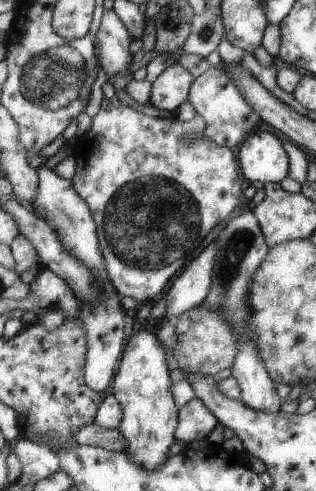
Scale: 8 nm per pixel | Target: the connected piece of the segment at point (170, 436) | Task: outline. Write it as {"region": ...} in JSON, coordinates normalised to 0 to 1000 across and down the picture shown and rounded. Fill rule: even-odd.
{"region":[[[446,672],[411,686],[396,719],[377,745],[377,760],[364,766],[358,800],[377,813],[392,833],[392,851],[377,874],[402,896],[405,908],[396,923],[415,929],[427,943],[449,947],[462,959],[497,955],[525,945],[541,923],[541,906],[560,902],[557,874],[570,855],[570,829],[557,819],[544,794],[541,760],[544,735],[525,707],[506,697],[484,674]]]}

